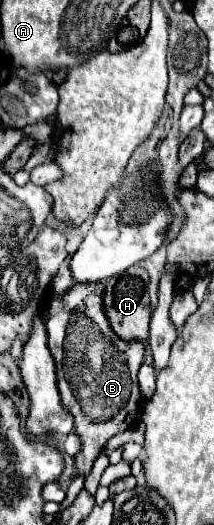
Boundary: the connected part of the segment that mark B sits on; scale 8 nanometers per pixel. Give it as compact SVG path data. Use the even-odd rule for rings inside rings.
M75 284L69 290L69 294L65 294L63 298L51 298L49 310L47 310L45 326L49 336L49 350L57 366L57 386L61 394L61 404L75 418L75 434L81 440L81 450L75 456L75 472L71 478L77 478L77 476L87 478L105 442L111 436L135 426L135 422L139 422L137 412L143 408L137 372L143 364L145 348L143 344L137 344L137 342L121 342L117 340L117 336L113 336L113 332L109 332L109 324L105 324L105 314L101 312L101 290L103 286L95 286L95 284Z

